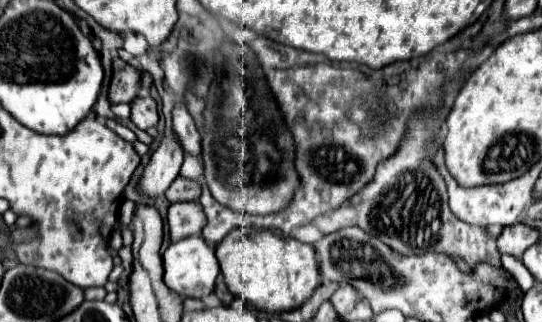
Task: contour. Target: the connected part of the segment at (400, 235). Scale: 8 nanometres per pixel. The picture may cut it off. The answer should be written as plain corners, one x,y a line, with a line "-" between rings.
432,115
432,117
420,117
412,119
408,123
408,133
398,149
398,153
390,159
386,159
384,163
378,165
376,169
376,177
360,191
356,193
350,201
346,201
340,209
332,211
330,215
322,215
314,221
314,225
326,235
326,233
336,233
336,229
346,229
346,227
360,227
370,235
376,235
380,241
384,241
390,249
394,249
396,253
404,253
404,255
424,255
426,251
438,251
438,253
446,253
450,257
464,257
466,263
470,267
474,267
476,263
492,263
492,265
500,265
500,253
496,249
496,237
492,237
488,233
486,227
476,227
476,225
468,225
460,219
456,219
452,215
452,211
448,209
448,195
446,195
446,185
444,179
440,177
440,173
436,171
436,167
432,165
430,157
434,153
434,133
440,127
440,117

